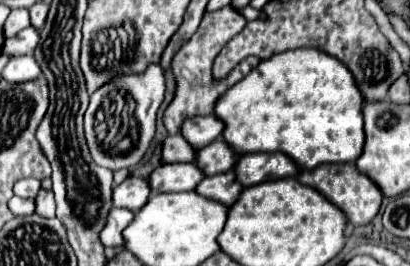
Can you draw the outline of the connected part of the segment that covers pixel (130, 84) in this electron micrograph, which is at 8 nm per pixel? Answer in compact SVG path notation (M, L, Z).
M149 66L143 74L111 80L91 96L85 112L85 138L99 166L117 172L121 168L133 168L143 160L155 136L155 120L163 102L163 92L165 78L161 68Z

